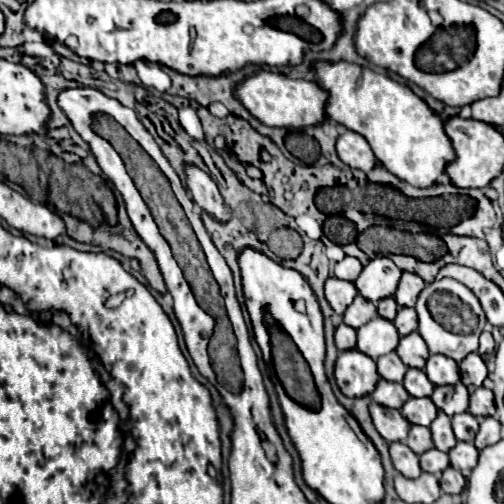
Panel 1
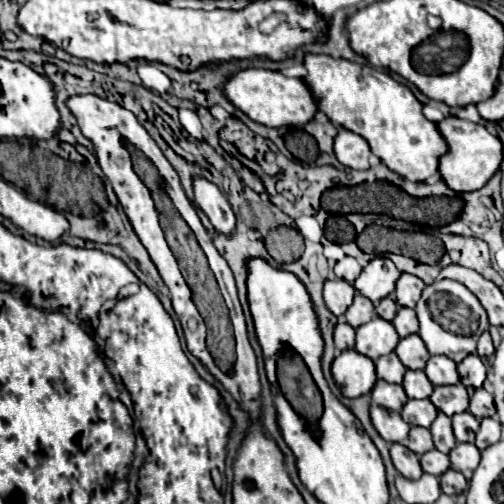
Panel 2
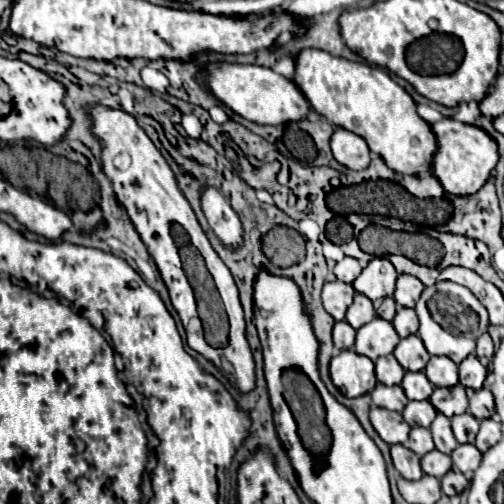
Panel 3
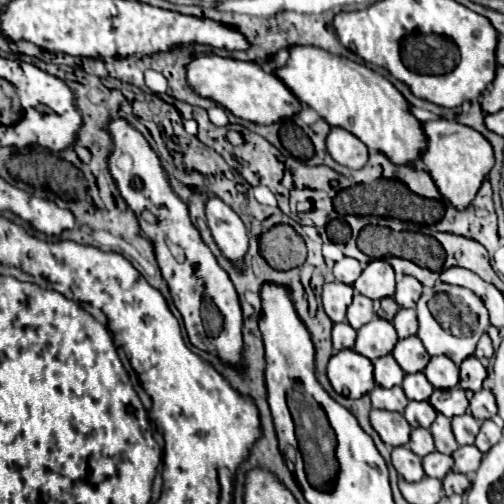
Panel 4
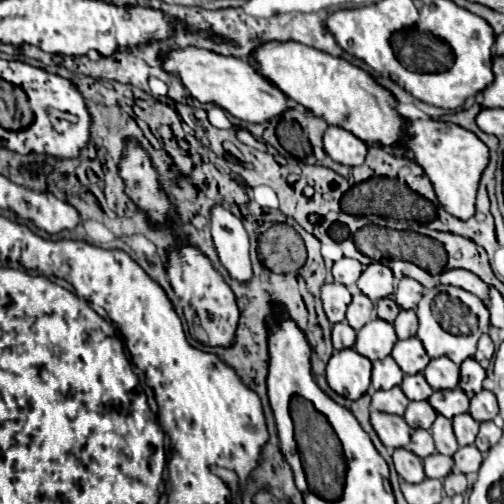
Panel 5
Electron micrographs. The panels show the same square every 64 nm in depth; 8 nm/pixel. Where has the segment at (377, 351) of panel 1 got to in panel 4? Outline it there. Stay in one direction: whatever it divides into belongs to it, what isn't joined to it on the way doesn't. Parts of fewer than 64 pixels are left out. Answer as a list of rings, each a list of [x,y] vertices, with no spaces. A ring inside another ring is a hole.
[[[378,316],[360,328],[354,350],[372,362],[390,354],[398,342],[398,334],[388,320],[380,320]]]

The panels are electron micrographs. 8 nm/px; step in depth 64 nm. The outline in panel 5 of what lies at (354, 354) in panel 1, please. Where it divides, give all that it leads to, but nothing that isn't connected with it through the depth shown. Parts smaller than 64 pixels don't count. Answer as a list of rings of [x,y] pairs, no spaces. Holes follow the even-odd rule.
[[[346,348],[332,354],[326,366],[326,380],[336,394],[358,400],[370,386],[370,370],[370,360],[364,360],[354,348]]]

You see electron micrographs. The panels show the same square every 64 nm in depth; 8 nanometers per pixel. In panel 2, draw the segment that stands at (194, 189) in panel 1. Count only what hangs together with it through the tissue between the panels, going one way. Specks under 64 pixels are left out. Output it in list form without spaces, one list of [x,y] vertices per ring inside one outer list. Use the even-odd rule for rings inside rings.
[[[196,178],[194,180],[194,198],[196,204],[202,208],[202,212],[208,216],[216,232],[230,236],[236,228],[236,216],[232,212],[232,206],[224,198],[224,194],[208,180]]]

